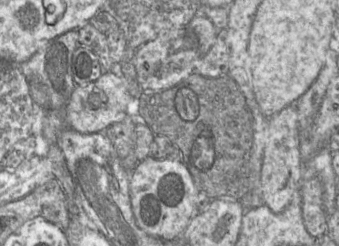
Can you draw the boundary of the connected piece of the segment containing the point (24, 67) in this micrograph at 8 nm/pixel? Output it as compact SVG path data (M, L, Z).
M78 29L63 33L38 49L29 60L17 65L28 81L37 80L46 89L49 109L62 110L76 87L72 75L72 58L79 45L78 38Z

